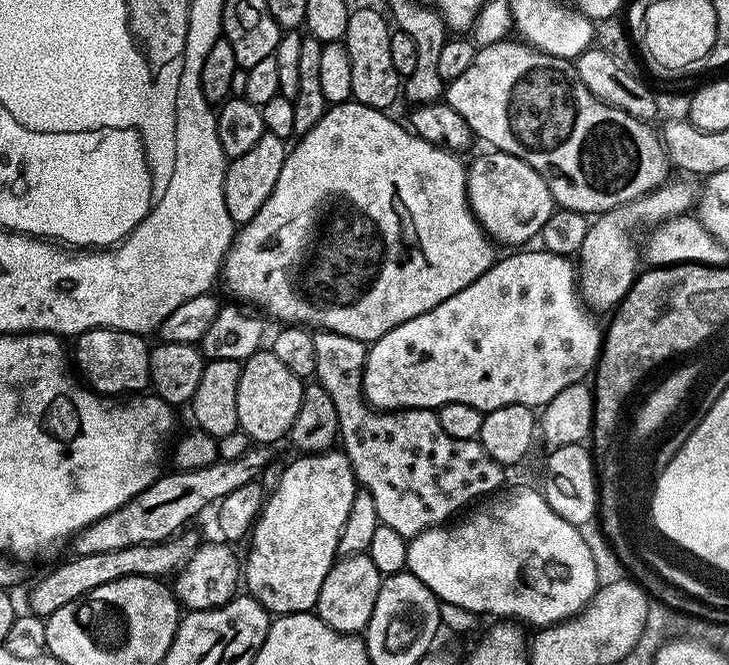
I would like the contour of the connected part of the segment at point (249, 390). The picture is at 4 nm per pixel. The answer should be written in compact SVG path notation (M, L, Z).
M259 350L247 360L243 361L238 382L238 422L239 431L248 435L249 441L260 446L275 445L275 440L280 440L292 431L294 418L298 418L298 406L302 406L302 394L304 393L305 381L299 376L290 374L286 365L279 358L274 358L271 350Z

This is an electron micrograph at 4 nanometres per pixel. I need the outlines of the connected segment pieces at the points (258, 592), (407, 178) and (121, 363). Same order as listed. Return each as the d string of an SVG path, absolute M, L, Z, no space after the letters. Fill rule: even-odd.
M340 450L300 454L287 465L281 482L264 501L264 508L250 533L252 545L248 548L248 561L242 564L242 584L269 614L289 616L295 612L311 612L318 602L318 590L326 582L332 565L338 559L338 538L346 526L346 514L354 503L358 491L356 475L347 456Z
M334 104L325 107L322 118L318 118L318 122L314 122L314 126L289 147L282 174L278 174L278 182L274 182L270 198L266 198L262 210L258 210L250 222L239 225L232 238L232 245L224 255L222 284L224 280L224 288L232 295L230 297L233 301L255 306L265 317L273 316L281 320L279 323L284 326L307 326L312 330L346 334L346 338L371 342L394 330L394 326L402 326L402 322L410 322L410 318L418 318L418 314L434 310L438 302L446 302L446 298L458 294L458 290L466 290L470 282L482 278L482 274L486 274L486 270L496 264L497 245L477 222L468 204L468 170L465 161L460 161L461 157L457 153L418 138L411 128L401 121L400 125L398 121L391 120L388 115L387 111L365 104Z
M91 328L81 332L75 337L76 352L74 348L74 368L82 377L83 383L93 392L102 396L124 398L129 394L140 394L149 387L150 381L150 344L147 344L143 335L134 332L123 332L117 328Z

